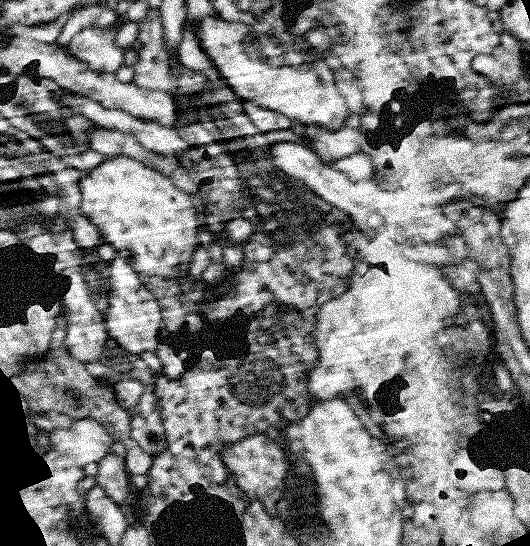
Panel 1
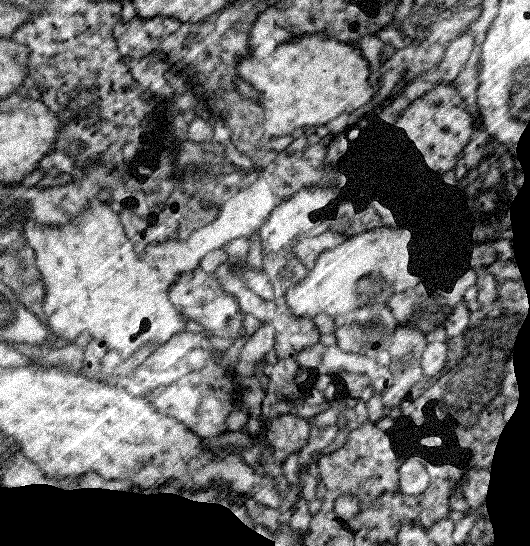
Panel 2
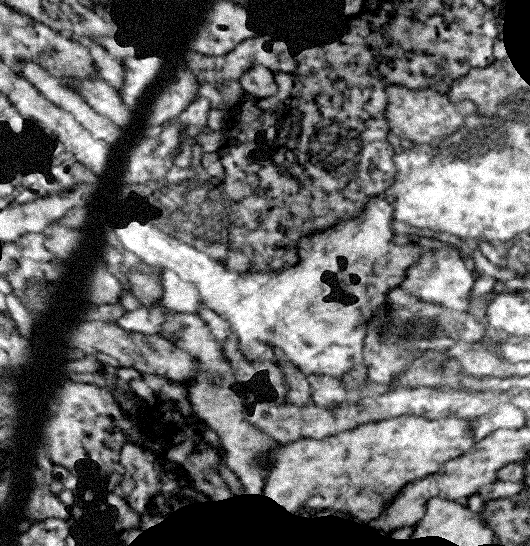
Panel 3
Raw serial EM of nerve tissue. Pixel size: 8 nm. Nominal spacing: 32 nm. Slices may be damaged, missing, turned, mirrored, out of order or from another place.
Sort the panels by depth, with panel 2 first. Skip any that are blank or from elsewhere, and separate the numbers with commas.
2, 3, 1

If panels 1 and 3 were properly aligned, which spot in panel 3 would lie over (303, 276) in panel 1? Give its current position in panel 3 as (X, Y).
(263, 201)

